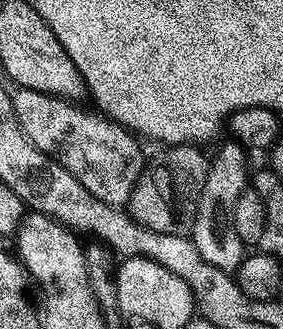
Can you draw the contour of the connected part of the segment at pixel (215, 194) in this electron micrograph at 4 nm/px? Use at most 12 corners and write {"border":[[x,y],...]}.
{"border":[[247,149],[212,156],[192,229],[200,258],[231,274],[248,252],[234,225]]}

